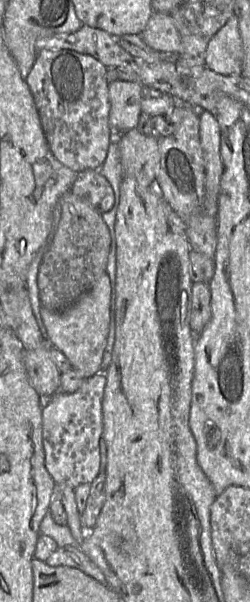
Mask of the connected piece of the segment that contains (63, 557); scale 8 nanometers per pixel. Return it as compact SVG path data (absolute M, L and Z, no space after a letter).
M78 545L58 547L45 562L52 567L76 568L101 584L107 585L103 572L80 550Z

